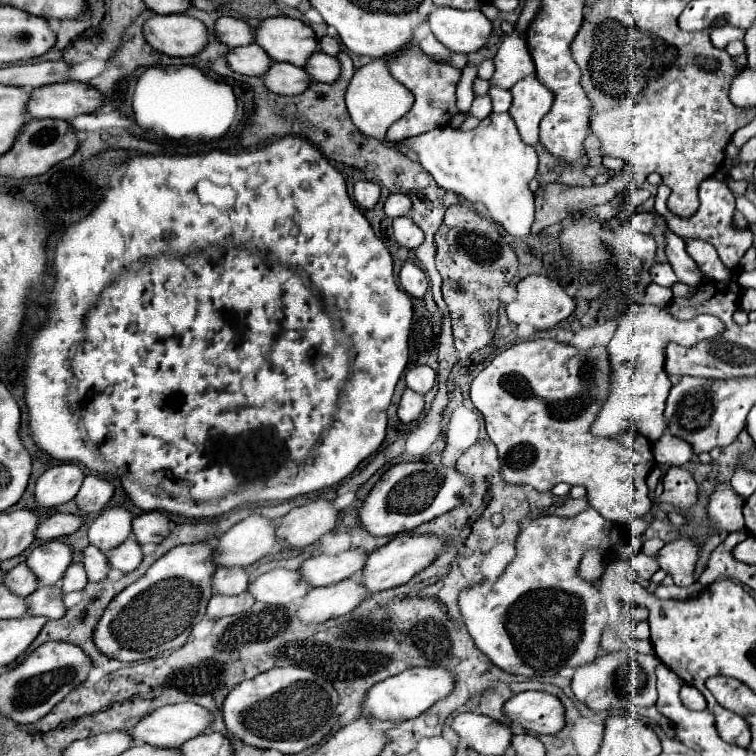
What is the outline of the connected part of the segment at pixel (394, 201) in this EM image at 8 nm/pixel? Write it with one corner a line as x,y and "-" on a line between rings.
390,194
384,204
386,216
390,216
390,218
406,216
406,214
410,214
410,208
412,208
412,200
406,194

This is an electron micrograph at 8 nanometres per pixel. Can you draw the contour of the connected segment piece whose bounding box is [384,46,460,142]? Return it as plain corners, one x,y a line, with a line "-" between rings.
406,46
404,50
398,52
396,58
388,60
388,70
390,74
402,82
416,98
412,110
402,116
400,120
396,120
388,132
386,138
388,142
398,142
398,140
406,140
418,134
424,134
428,130
432,130
434,126
446,126
450,122
450,118
458,112
456,110
456,84
460,80
460,70
446,64
446,62
434,62
430,56
426,56
420,46

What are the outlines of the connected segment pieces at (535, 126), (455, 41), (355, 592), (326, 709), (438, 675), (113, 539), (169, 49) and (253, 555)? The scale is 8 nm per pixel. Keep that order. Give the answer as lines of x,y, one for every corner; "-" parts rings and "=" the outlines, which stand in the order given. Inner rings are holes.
536,74
518,80
510,88
510,94
514,100
508,112
514,118
522,140
532,146
538,144
539,124
550,110
554,94
544,84
540,84
=
434,8
428,16
428,24
446,48
464,54
480,50
492,32
490,20
480,10
=
358,576
350,580
342,580
324,588
308,590
306,598
302,600
296,616
300,622
318,624
326,622
328,618
336,618
354,610
354,606
362,604
370,592
358,582
=
274,668
256,678
244,680
230,690
222,704
228,732
254,748
274,748
282,754
296,754
318,744
338,722
338,692
334,686
306,668
=
440,666
430,668
410,668
404,674
390,676
382,682
376,682
362,702
362,714
368,718
376,718
382,722
396,722
396,720
410,720
426,712
434,702
446,698
454,688
454,676
=
124,506
104,510
88,528
88,540
102,552
122,544
130,536
132,514
=
184,14
152,16
144,22
146,42
168,56
194,56
206,46
206,26
=
254,514
234,524
228,532
224,532
218,538
212,562
224,568
234,568
234,566
246,568
274,550
276,546
274,546
272,520

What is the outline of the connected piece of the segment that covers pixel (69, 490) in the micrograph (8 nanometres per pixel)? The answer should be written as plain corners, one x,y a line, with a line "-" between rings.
76,464
52,466
36,480
34,498
40,506
46,506
46,508
66,504
78,494
82,480
84,480
84,474

